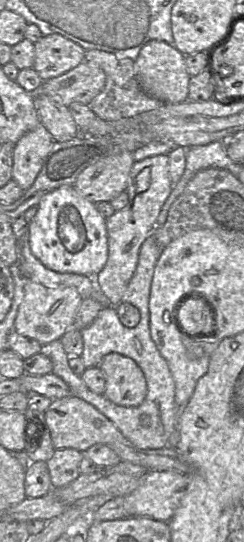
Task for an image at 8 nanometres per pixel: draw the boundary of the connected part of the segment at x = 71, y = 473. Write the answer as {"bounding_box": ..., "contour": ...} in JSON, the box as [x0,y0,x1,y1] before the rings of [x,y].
{"bounding_box":[46,448,83,489],"contour":[[[73,448],[54,450],[46,461],[53,489],[64,487],[79,477],[82,457],[83,453]]]}

